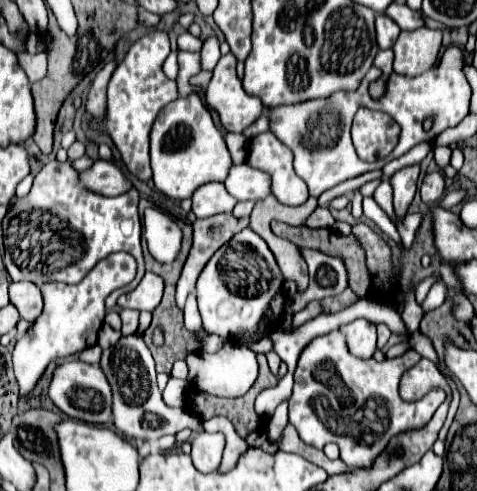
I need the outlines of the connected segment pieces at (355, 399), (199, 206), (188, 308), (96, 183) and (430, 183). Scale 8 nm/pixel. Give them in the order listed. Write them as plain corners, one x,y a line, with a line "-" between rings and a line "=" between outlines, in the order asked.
340,329
314,337
300,353
294,371
290,423
304,443
316,449
322,449
326,443
336,443
340,447
340,459
348,461
348,467
368,467
384,451
392,435
424,427
446,399
440,389
430,391
414,403
400,399
398,383
404,369
410,369
416,361
420,361
420,355
412,349
402,357
386,361
352,357
=
206,183
204,187
198,187
192,195
192,213
198,219
220,213
232,213
236,203
238,201
228,195
224,183
=
190,295
188,301
186,301
184,308
184,324
186,329
198,337
198,333
202,331
202,321
200,321
200,313
198,313
198,307
196,307
196,295
=
98,159
88,171
82,171
82,181
88,189
104,193
104,195
122,195
124,191
130,191
134,185
126,177
126,173
110,161
=
440,171
428,173
422,181
420,195
422,195
422,201
426,205
434,205
444,195
444,175

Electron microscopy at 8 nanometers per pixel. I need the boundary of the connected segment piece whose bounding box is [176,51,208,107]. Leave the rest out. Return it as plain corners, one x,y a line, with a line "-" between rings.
178,51
178,65
180,65
180,71
178,71
178,77
176,77
176,83
178,83
178,95
184,97
184,95
200,95
204,107
208,105
206,103
206,95
204,95
204,89
198,87
198,85
190,85
188,79
192,75
198,75
200,73
200,55
198,53
188,53
188,51

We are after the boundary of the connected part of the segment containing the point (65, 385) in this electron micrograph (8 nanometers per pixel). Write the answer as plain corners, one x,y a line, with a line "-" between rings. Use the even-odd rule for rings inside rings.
80,359
76,361
68,361
56,367
52,383
50,383
50,391
48,391
50,399
54,401
54,405
64,411
68,417
86,421
86,423
108,423
112,421
112,389
110,383
104,375
104,371
100,371
100,365
92,365
92,363
84,363

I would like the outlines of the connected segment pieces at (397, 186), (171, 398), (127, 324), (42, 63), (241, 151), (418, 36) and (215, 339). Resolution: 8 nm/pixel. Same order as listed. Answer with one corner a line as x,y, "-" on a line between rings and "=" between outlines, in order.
410,165
390,177
390,183
394,187
394,213
398,221
402,221
408,213
408,207
418,187
418,175
420,175
420,165
=
171,377
162,392
163,400
172,407
184,407
186,405
186,390
189,384
186,381
=
122,309
120,317
122,317
122,335
134,335
138,329
138,311
132,309
=
20,51
16,53
18,55
18,61
20,61
20,67
26,71
28,79
34,83
38,79
42,79
46,75
46,69
48,69
48,63
46,63
46,55
44,53
28,53
28,51
=
230,133
224,139
226,139
226,145
232,153
234,163
244,163
244,159
248,159
248,139
240,133
=
416,29
402,31
394,49
394,71
400,75
416,77
428,71
438,59
438,51
442,45
442,31
434,29
=
202,335
200,343
202,343
202,347
200,347
202,353
214,353
216,349
220,349
224,345
224,341
218,335

